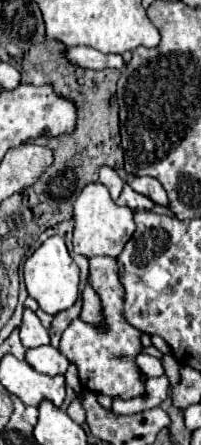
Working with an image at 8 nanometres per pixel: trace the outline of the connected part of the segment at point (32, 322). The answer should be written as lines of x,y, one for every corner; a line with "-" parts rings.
25,309
25,313
23,313
23,321
21,321
21,327
19,327
19,335
21,335
23,347
27,347
27,349
49,343
47,329
41,325
41,321
37,319
37,315
31,309

